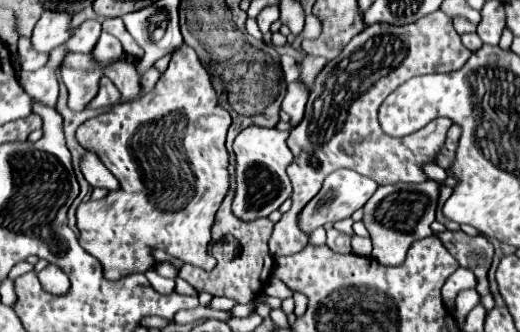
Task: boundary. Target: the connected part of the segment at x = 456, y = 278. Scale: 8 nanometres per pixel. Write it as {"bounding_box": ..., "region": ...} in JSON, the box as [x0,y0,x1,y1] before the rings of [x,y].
{"bounding_box":[441,267,477,310],"region":[[[459,267],[445,282],[441,294],[445,305],[451,310],[455,307],[457,295],[467,289],[475,288],[477,279],[471,269]]]}

